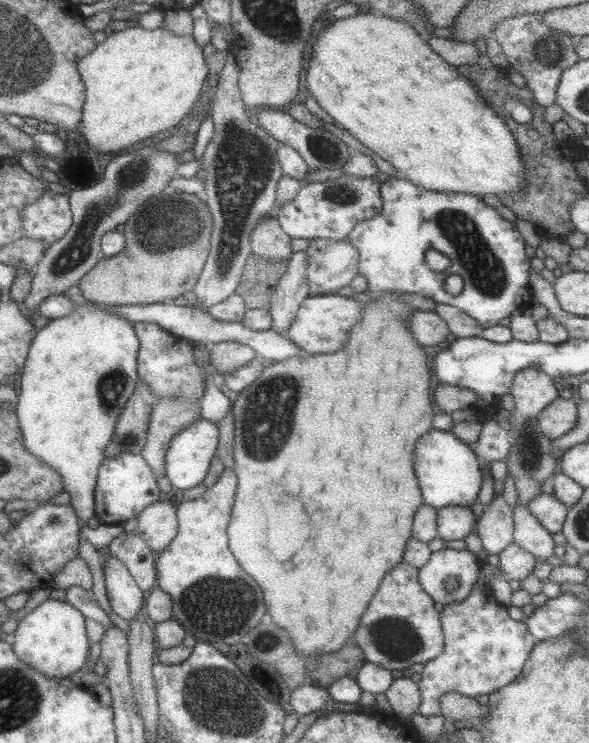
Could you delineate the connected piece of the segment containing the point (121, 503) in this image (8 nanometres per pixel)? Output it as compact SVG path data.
M122 452L118 456L105 457L95 488L95 516L100 523L124 524L127 520L137 518L148 505L159 501L160 492L155 474L141 454Z

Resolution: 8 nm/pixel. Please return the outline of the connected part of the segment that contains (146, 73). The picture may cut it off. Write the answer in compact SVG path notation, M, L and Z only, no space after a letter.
M141 26L138 27L129 27L122 31L108 31L105 41L96 45L96 48L80 59L80 62L77 64L78 74L85 84L85 101L83 107L83 114L81 118L80 135L84 137L84 140L92 148L96 148L98 152L120 152L122 149L129 147L131 148L134 144L142 142L144 139L152 138L153 136L168 130L176 128L182 120L186 119L186 116L190 116L194 103L197 100L202 100L206 85L208 84L208 76L210 75L208 65L204 60L204 54L202 53L203 49L199 48L198 43L194 40L193 36L176 36L172 34L169 30L164 30L162 27L158 27L154 30L144 29Z

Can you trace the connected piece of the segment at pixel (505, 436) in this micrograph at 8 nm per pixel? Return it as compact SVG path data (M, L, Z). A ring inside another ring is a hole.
M494 418L482 426L479 439L471 447L480 460L486 460L489 464L496 460L504 461L511 447L509 432L500 427Z

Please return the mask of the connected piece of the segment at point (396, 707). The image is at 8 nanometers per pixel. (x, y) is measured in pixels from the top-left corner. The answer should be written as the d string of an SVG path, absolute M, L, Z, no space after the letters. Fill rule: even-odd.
M411 678L393 680L385 694L393 708L394 717L411 716L418 712L422 695L418 683Z

